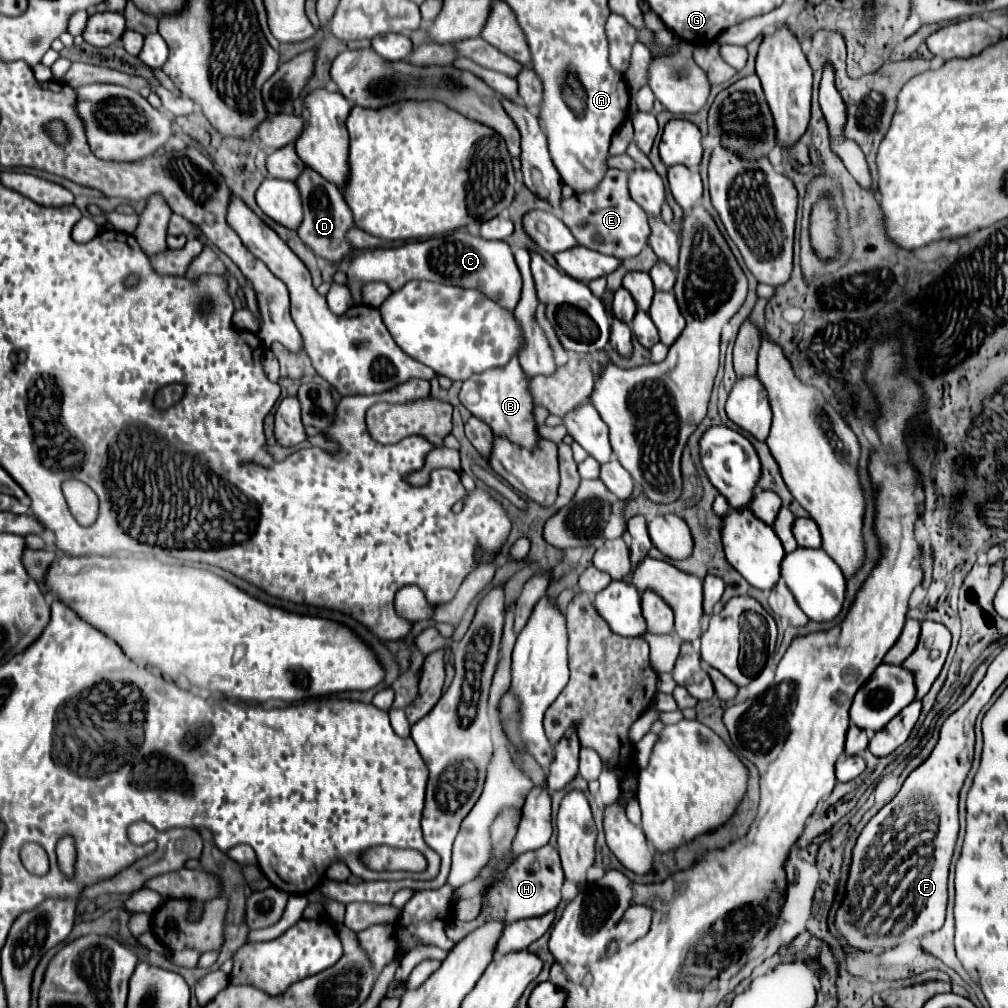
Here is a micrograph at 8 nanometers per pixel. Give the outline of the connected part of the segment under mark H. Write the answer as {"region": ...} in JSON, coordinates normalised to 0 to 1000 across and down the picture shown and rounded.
{"region":[[[540,838],[540,840],[532,842],[532,844],[518,846],[506,858],[500,876],[492,878],[492,882],[486,884],[486,888],[484,888],[484,902],[476,910],[472,910],[470,914],[466,914],[466,916],[458,916],[454,912],[446,914],[444,916],[444,930],[450,936],[454,936],[460,928],[464,928],[470,920],[474,920],[476,916],[480,916],[484,910],[500,912],[502,916],[508,916],[508,914],[514,914],[514,912],[540,908],[540,906],[544,906],[544,904],[548,904],[548,902],[554,900],[558,876],[560,876],[560,866],[558,866],[554,844],[550,840]]]}

